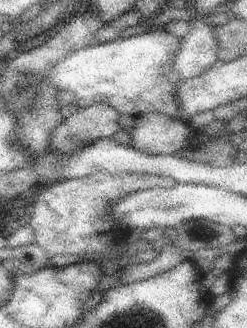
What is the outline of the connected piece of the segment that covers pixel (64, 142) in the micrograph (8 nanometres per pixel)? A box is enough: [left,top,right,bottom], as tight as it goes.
[47,103,121,155]

